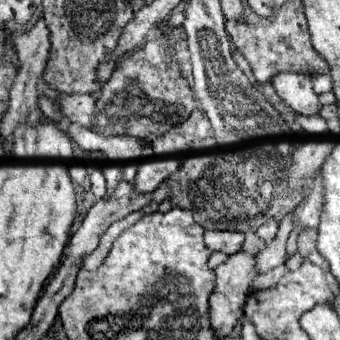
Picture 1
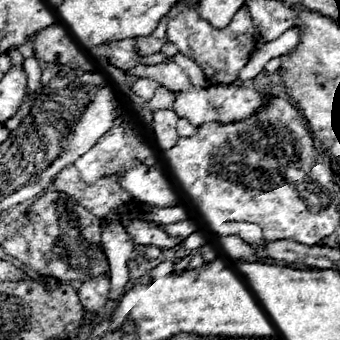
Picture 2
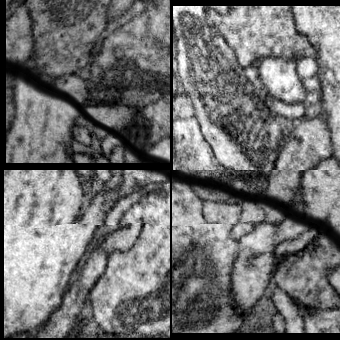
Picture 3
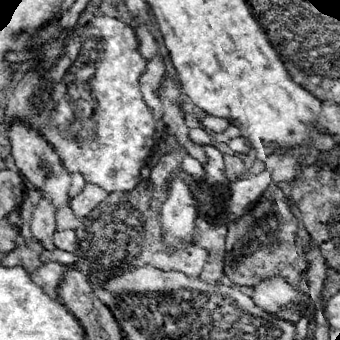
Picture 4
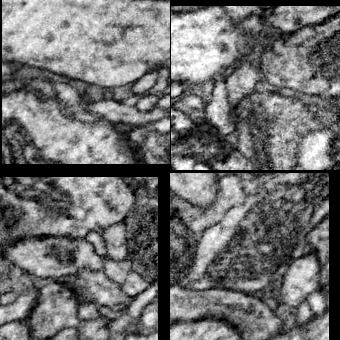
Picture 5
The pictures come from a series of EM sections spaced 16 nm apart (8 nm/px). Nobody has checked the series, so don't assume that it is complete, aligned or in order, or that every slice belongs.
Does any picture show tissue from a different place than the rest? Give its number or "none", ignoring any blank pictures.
none

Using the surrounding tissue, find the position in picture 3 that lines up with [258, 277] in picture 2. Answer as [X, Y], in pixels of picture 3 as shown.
[78, 233]

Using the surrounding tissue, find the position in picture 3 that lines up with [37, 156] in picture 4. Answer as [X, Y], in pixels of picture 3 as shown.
[246, 276]

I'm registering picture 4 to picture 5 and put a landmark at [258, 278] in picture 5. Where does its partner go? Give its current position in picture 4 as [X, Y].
[142, 336]

